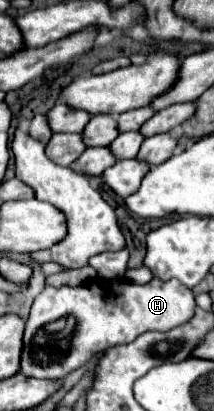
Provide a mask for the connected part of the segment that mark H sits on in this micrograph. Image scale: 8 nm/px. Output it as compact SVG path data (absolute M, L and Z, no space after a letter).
M94 279L90 289L46 287L34 301L24 331L20 373L34 379L64 379L96 353L130 343L146 331L170 331L194 317L195 296L180 281L152 279L146 285Z

